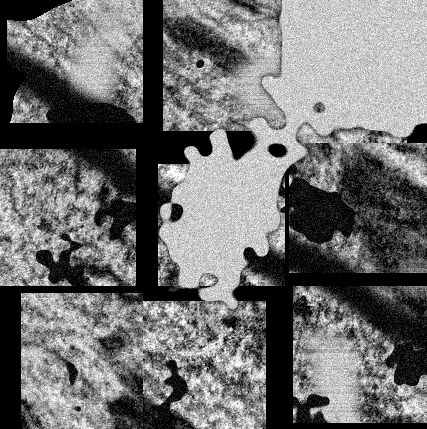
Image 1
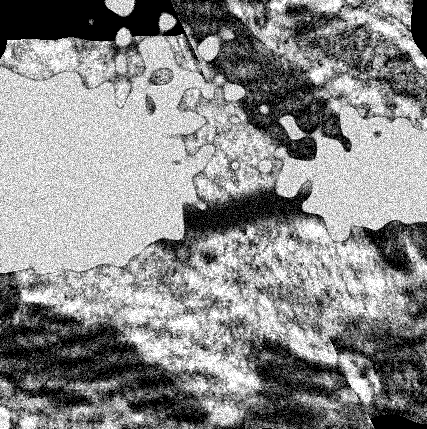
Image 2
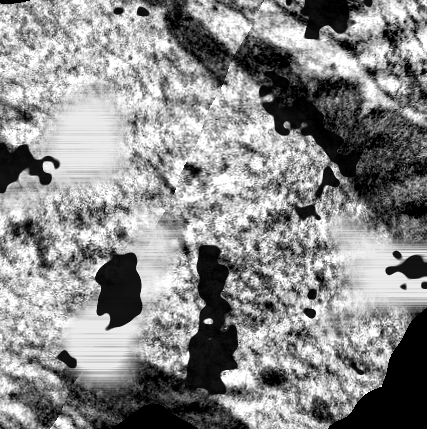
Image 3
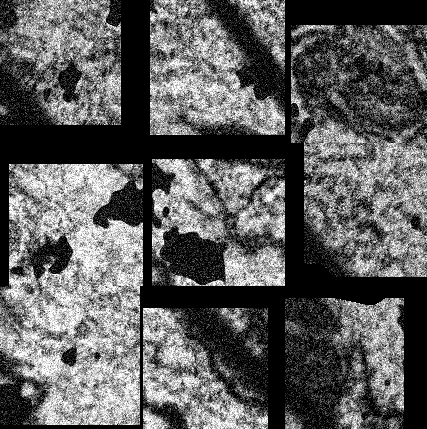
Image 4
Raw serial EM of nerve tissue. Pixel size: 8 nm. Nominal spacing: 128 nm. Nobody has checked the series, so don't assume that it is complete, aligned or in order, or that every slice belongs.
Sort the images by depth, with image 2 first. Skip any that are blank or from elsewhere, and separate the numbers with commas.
2, 3, 1, 4

